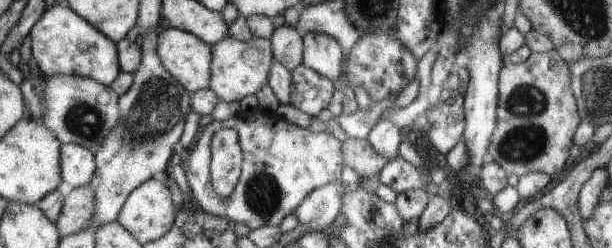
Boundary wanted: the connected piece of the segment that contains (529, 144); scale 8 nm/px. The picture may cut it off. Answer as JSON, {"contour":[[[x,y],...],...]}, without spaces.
{"contour":[[[554,49],[542,54],[533,52],[524,62],[503,63],[499,74],[496,129],[488,145],[488,159],[516,177],[529,172],[554,177],[565,166],[567,150],[579,122],[570,88],[569,62]]]}

